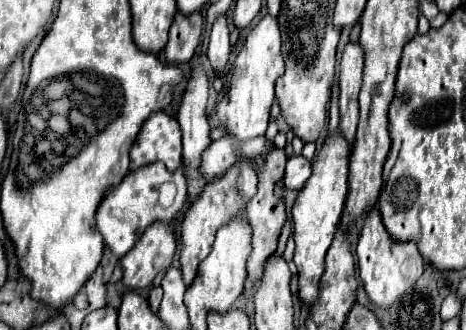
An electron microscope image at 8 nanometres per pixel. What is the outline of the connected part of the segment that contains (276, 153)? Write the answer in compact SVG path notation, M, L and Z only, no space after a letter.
M273 147L273 149L269 151L269 157L265 159L263 171L259 171L259 191L257 191L257 195L251 199L251 203L245 205L247 219L249 219L251 227L253 227L253 239L251 239L251 243L253 243L253 251L251 251L251 253L253 253L253 255L251 255L251 259L249 259L249 275L247 275L247 279L249 279L249 289L251 289L251 285L257 281L257 277L261 275L265 257L275 251L277 239L279 239L279 233L281 233L281 227L283 227L283 223L285 223L285 219L287 219L285 207L283 207L285 203L275 197L275 185L283 179L285 163L287 163L287 153L285 153L285 149Z

